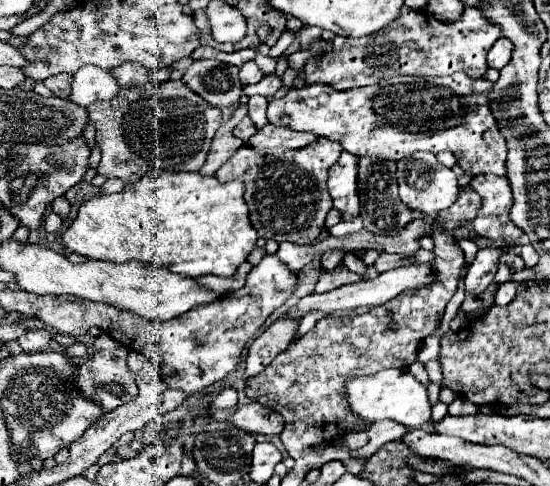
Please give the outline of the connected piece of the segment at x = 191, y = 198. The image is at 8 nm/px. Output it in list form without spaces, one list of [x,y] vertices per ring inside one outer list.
[[[164,169],[148,171],[140,181],[128,183],[120,193],[100,195],[86,201],[76,221],[64,233],[62,243],[68,251],[80,253],[88,259],[126,263],[126,261],[142,261],[142,263],[160,263],[174,273],[188,277],[202,275],[220,275],[230,277],[236,273],[240,263],[246,261],[248,253],[258,241],[258,233],[248,219],[248,207],[244,201],[244,183],[238,179],[220,183],[216,177],[206,177],[200,173],[176,173]]]

